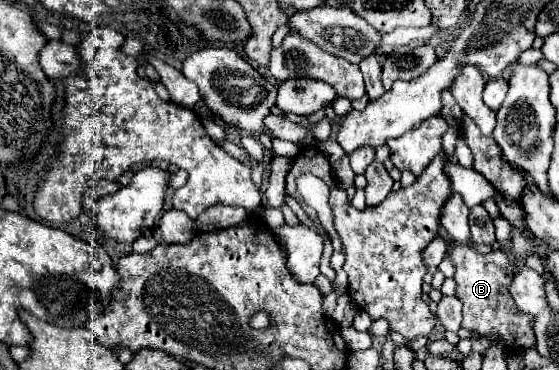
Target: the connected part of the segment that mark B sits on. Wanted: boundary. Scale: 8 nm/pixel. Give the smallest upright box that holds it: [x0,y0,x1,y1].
[446,240,536,348]

